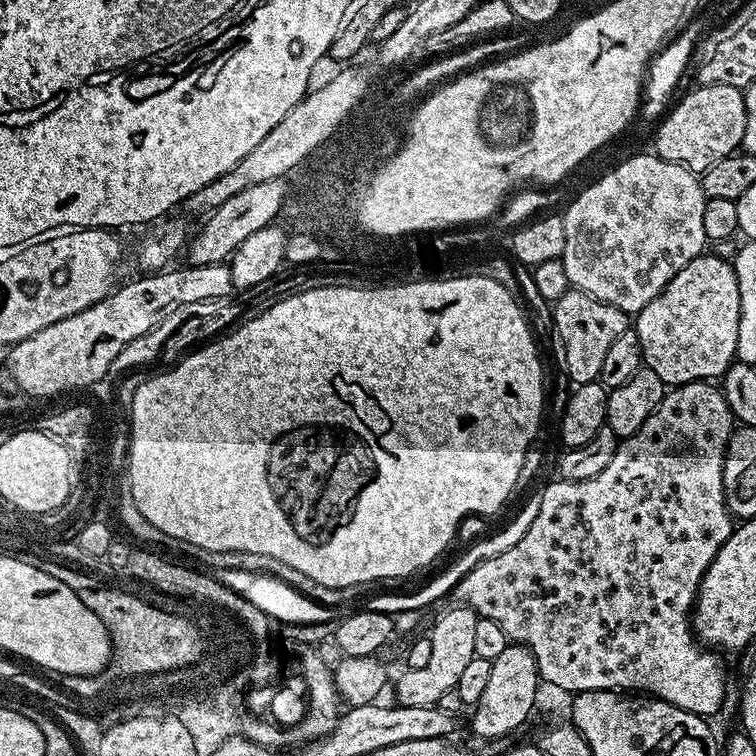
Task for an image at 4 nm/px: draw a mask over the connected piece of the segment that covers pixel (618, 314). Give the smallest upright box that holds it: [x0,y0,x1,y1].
[552,290,630,385]

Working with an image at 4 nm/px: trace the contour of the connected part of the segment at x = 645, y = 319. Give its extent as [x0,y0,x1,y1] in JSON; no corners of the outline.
[634,254,738,385]

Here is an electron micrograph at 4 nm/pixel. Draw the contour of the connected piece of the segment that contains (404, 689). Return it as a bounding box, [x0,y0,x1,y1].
[394,606,478,706]

